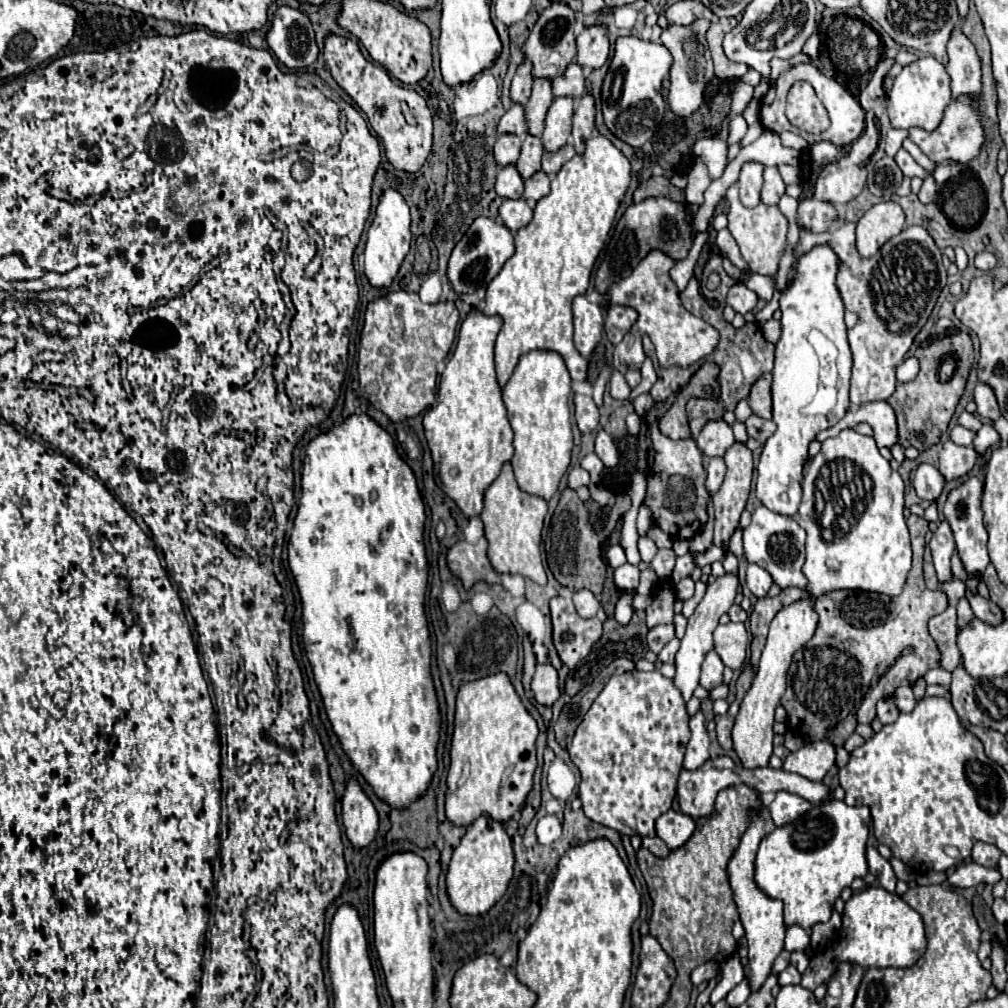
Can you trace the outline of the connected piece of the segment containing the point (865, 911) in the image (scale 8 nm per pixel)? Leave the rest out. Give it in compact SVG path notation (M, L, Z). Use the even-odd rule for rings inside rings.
M868 886L856 892L844 908L842 928L838 938L823 949L813 951L810 966L802 974L802 986L816 990L818 984L828 982L838 962L854 962L862 968L908 968L914 966L926 952L926 934L922 916L910 908L896 892L888 892L882 886Z

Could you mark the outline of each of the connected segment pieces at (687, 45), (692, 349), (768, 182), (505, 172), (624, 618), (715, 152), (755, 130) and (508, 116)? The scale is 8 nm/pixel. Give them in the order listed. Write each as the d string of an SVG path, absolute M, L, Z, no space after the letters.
M700 18L700 20L692 22L690 26L670 24L668 28L662 30L662 36L660 36L662 44L670 50L672 58L674 58L674 62L670 66L670 94L668 94L668 102L670 102L670 108L674 110L676 116L690 116L702 104L704 86L714 76L712 56L710 56L708 42L706 42L708 28L710 28L710 22Z
M650 250L648 256L632 270L632 274L620 282L610 284L610 288L602 296L604 306L630 306L638 312L638 320L632 330L622 338L622 342L614 348L614 370L626 374L628 370L638 370L644 360L642 338L648 336L656 348L656 356L662 368L682 366L688 368L694 362L708 356L718 344L718 332L706 324L702 318L690 314L678 296L678 288L670 278L670 270L676 264L674 258L666 256L660 250Z
M766 168L764 170L764 188L762 188L762 202L766 206L778 204L778 200L784 194L784 182L778 174L776 168Z
M504 166L498 170L496 176L496 194L504 200L520 200L522 192L524 192L524 182L518 174L518 170L514 170L514 166Z
M622 596L620 598L620 602L618 602L618 606L616 606L616 620L620 622L620 624L626 624L628 620L630 620L630 616L632 616L632 606L630 606L630 600L626 598L626 596Z
M726 128L716 138L700 138L692 146L692 154L696 162L704 162L710 170L710 178L720 178L726 168Z
M757 120L751 126L748 126L748 130L746 135L742 138L742 148L750 144L750 142L754 142L763 132L763 128L761 127L760 121Z
M512 106L502 116L502 120L498 122L498 134L516 134L520 138L526 138L526 120L522 106Z

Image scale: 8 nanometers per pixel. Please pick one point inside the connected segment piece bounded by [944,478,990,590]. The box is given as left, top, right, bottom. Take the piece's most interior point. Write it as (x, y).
(962, 511)

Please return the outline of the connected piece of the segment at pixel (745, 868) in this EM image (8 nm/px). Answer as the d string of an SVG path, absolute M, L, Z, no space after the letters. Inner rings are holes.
M758 808L750 810L750 824L746 828L746 832L740 838L738 848L734 850L730 862L728 862L728 880L730 880L730 888L734 894L734 902L740 914L740 922L746 930L746 938L748 938L748 972L750 972L750 984L752 990L758 990L758 986L762 986L762 982L770 976L770 968L772 962L776 960L776 956L782 952L784 948L784 934L786 934L786 924L782 918L782 902L770 898L754 880L756 874L756 852L758 852L758 842L766 836L764 830L764 816Z

